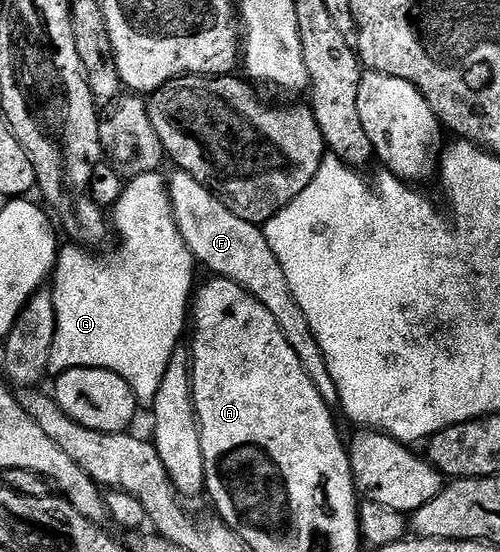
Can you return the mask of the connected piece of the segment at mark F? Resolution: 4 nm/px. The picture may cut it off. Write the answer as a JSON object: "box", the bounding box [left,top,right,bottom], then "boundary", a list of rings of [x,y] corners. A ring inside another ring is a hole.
{"box":[167,169,340,408],"boundary":[[[173,169],[167,175],[167,191],[172,202],[173,219],[176,221],[182,239],[188,245],[189,252],[195,261],[205,266],[215,277],[237,282],[274,320],[278,320],[278,328],[282,328],[282,336],[290,340],[290,348],[294,348],[294,356],[302,360],[302,368],[306,368],[306,376],[318,388],[322,400],[330,408],[340,405],[338,390],[334,388],[334,380],[330,377],[330,368],[326,368],[326,360],[322,350],[314,340],[314,332],[310,332],[310,324],[298,308],[294,300],[294,292],[290,292],[290,284],[286,284],[286,272],[282,272],[282,264],[278,264],[278,256],[270,248],[263,229],[257,223],[242,220],[242,216],[234,216],[226,204],[222,204],[216,195],[208,191],[194,176],[184,170]]]}

